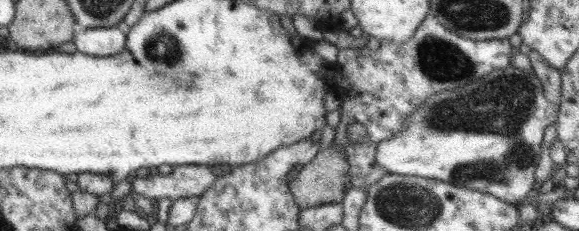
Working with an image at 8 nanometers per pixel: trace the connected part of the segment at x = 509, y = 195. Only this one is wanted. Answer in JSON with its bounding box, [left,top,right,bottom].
[375,65,561,204]

